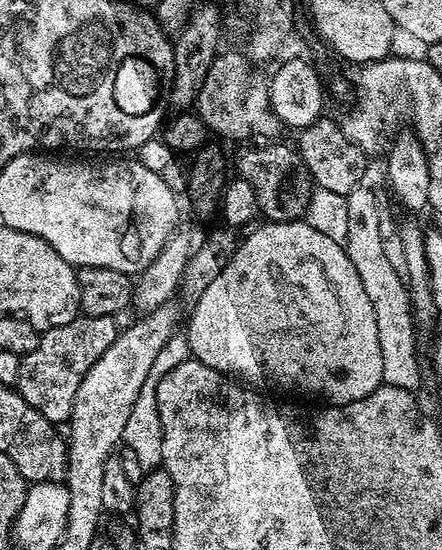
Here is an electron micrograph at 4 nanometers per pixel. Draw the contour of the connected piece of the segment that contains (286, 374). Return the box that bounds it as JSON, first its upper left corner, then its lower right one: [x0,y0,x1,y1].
[186,219,384,405]

